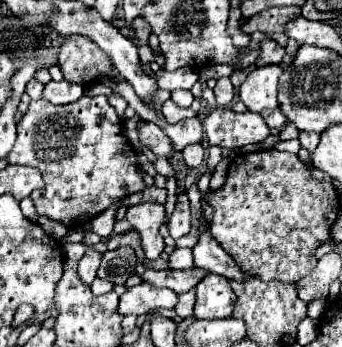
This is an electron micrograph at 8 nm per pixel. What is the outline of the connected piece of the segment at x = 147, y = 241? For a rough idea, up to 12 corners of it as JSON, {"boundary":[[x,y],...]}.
{"boundary":[[139,203],[125,219],[141,235],[147,259],[163,253],[165,207]]}

